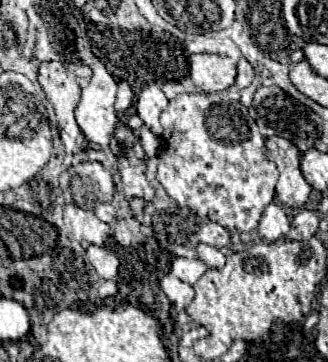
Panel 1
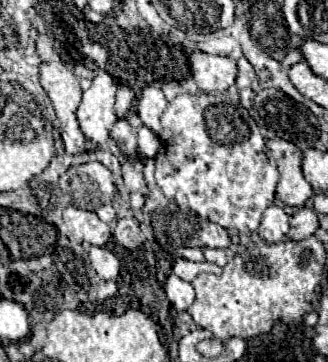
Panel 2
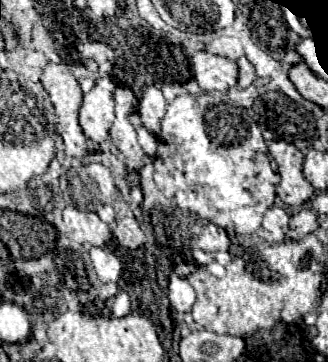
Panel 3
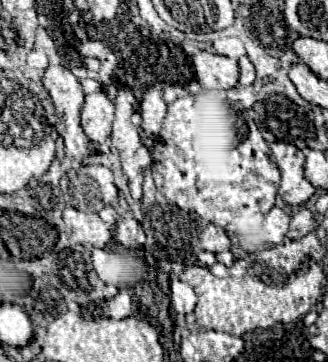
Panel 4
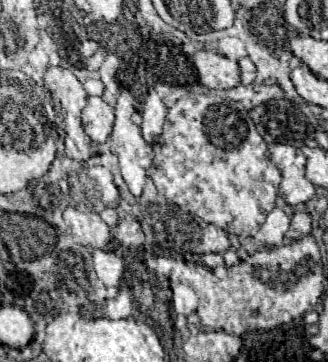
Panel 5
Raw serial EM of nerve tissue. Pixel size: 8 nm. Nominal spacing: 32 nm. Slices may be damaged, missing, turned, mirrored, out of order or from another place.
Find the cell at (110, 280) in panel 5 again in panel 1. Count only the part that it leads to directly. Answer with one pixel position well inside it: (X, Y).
(106, 262)

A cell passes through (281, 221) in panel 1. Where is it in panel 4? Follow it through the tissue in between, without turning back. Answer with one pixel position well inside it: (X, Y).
(277, 224)

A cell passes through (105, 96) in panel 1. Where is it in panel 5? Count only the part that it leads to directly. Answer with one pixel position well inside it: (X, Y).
(98, 116)

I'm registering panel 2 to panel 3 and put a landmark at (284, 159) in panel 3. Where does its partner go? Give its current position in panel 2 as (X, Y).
(284, 159)

